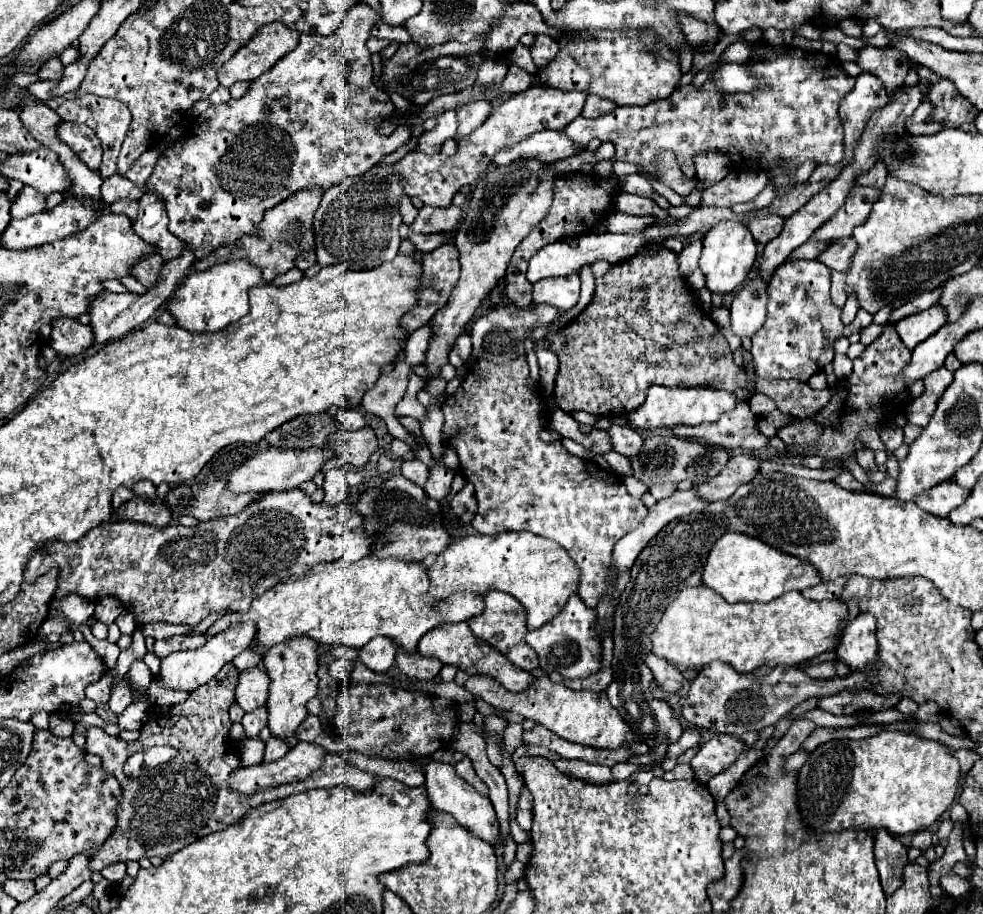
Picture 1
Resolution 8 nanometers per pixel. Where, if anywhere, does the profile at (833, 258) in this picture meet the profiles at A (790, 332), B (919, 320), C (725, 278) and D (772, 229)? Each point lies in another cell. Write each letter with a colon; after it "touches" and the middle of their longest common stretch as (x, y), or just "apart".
A: touches (824, 264)
B: apart
C: apart
D: apart

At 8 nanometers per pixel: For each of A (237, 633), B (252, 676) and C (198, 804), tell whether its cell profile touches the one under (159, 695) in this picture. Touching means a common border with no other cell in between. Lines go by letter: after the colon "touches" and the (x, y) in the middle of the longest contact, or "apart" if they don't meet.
A: touches (169, 688)
B: apart
C: touches (171, 705)

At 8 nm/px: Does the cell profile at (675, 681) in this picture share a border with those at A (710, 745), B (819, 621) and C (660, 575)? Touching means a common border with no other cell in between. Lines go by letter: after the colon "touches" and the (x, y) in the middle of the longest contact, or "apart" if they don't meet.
A: apart
B: touches (666, 660)
C: touches (648, 665)

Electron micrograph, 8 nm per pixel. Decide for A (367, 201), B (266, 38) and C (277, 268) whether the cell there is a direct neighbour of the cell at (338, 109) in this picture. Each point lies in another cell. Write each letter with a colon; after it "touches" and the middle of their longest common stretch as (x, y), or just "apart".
A: touches (348, 177)
B: touches (279, 59)
C: touches (268, 209)

